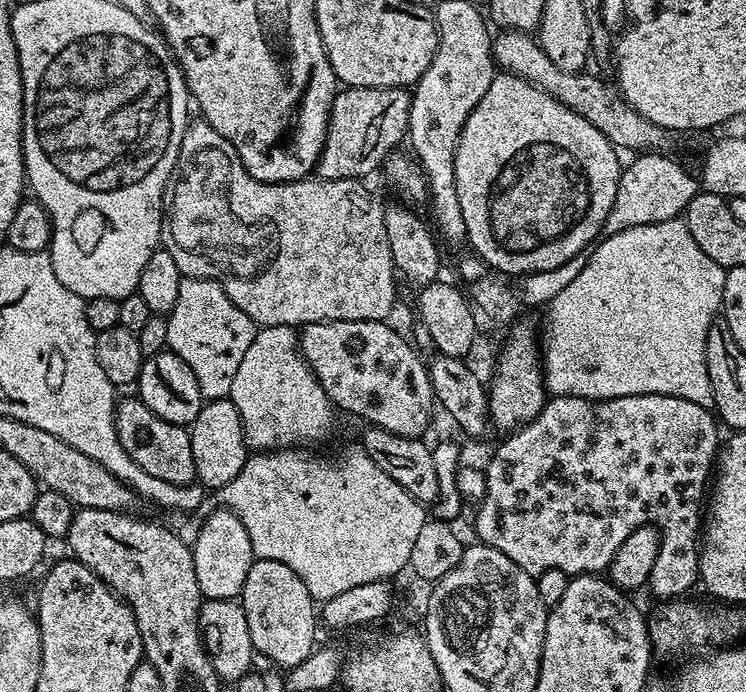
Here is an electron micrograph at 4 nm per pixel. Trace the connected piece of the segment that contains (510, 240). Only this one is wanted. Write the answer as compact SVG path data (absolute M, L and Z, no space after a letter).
M501 71L490 82L490 90L482 94L482 102L478 102L470 118L466 118L466 126L462 126L454 154L454 178L458 186L458 206L462 206L462 218L466 220L467 243L472 244L473 248L471 251L489 269L497 268L500 272L509 272L512 278L525 276L529 272L552 271L555 267L569 261L570 258L574 258L579 251L587 249L601 235L603 224L614 204L622 171L622 161L620 162L616 155L618 155L617 149L597 128L590 126L586 118L574 114L574 110L570 110L550 94L538 90L530 82L518 78L512 72Z

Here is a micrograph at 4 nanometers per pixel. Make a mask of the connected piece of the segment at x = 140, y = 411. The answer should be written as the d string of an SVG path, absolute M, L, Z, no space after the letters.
M135 395L128 396L116 405L116 433L118 442L146 474L162 478L165 486L191 485L196 480L191 434L182 424L171 424L150 410Z

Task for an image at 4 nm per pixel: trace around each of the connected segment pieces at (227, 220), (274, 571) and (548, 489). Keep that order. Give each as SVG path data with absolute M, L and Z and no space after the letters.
M196 118L189 123L188 128L182 134L182 146L178 146L178 158L174 162L174 170L164 187L164 213L162 214L162 226L160 227L160 244L163 251L174 258L181 277L197 276L203 280L213 280L226 290L230 302L250 314L250 318L257 326L269 328L270 326L286 326L289 330L305 324L323 324L333 320L383 320L389 319L392 307L396 304L396 280L398 274L392 265L390 254L390 242L386 242L386 222L384 221L383 203L372 197L372 192L367 188L367 183L359 180L322 180L319 178L305 178L293 180L290 184L267 184L261 180L255 180L246 166L242 166L242 158L210 126L207 120Z
M257 560L250 566L245 585L238 597L240 605L246 614L246 626L250 626L250 642L257 653L260 652L272 664L277 664L280 670L298 666L298 662L306 662L317 647L316 628L318 629L318 608L312 599L310 590L306 590L306 582L290 570L290 566L282 566L277 560Z
M642 394L641 396L627 396L626 398L610 398L609 400L587 400L586 398L578 398L577 396L552 396L545 399L544 408L536 415L533 420L513 431L511 434L505 435L504 440L496 448L496 453L488 460L488 466L483 469L485 474L485 496L478 503L476 512L476 536L475 539L479 543L490 546L494 550L498 550L502 554L506 554L506 558L510 558L510 562L514 562L522 570L526 570L535 578L543 574L546 570L560 570L565 572L569 578L574 576L586 576L589 574L600 574L608 567L608 563L614 558L614 554L618 550L618 546L622 546L622 542L626 542L626 538L630 538L630 534L634 534L634 530L638 530L644 524L651 524L652 527L660 531L660 545L658 546L658 558L654 562L654 570L650 574L647 587L652 588L654 595L660 599L660 602L671 602L677 598L683 597L692 587L697 587L700 579L700 541L702 539L702 505L706 500L706 489L710 484L710 477L714 472L714 465L718 460L718 440L716 444L716 424L718 420L709 409L698 406L694 402L690 402L686 398L674 398L666 394Z

